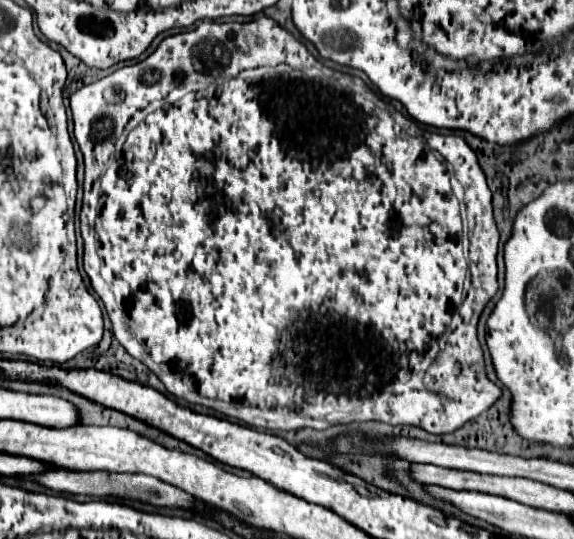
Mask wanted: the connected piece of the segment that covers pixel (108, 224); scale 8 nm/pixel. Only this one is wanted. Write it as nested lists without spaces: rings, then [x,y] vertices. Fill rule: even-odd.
[[[259,16],[245,24],[201,22],[199,26],[195,26],[195,30],[185,30],[175,36],[167,36],[157,46],[157,50],[145,60],[137,64],[127,64],[101,80],[83,86],[71,96],[75,138],[85,156],[83,190],[91,190],[94,182],[101,177],[95,234],[91,233],[85,217],[82,217],[80,223],[85,245],[83,268],[91,280],[93,290],[99,294],[107,308],[107,314],[113,322],[115,338],[133,358],[141,360],[165,384],[167,392],[171,392],[177,400],[201,404],[225,414],[227,418],[237,418],[247,422],[249,426],[267,430],[325,430],[329,424],[379,420],[389,422],[393,426],[413,424],[433,434],[445,434],[457,430],[465,422],[489,410],[501,398],[503,390],[487,378],[485,358],[477,338],[479,316],[487,302],[499,290],[499,230],[493,218],[491,190],[485,182],[485,174],[479,166],[479,160],[475,158],[471,146],[467,146],[467,142],[455,134],[443,136],[425,132],[429,144],[427,146],[423,140],[423,132],[419,132],[419,136],[409,134],[395,122],[395,118],[387,110],[381,110],[371,100],[367,100],[361,90],[361,84],[365,86],[365,82],[357,76],[323,66],[307,50],[307,46],[301,40],[297,40],[291,32],[287,32],[279,22],[275,22],[269,16]],[[175,90],[179,90],[181,94],[175,102],[169,102],[169,96]],[[143,108],[149,108],[149,116],[139,124],[139,128],[132,130],[136,125],[130,123],[130,120]],[[433,152],[439,152],[447,162],[451,162],[451,166],[439,160]],[[467,218],[471,240],[471,252],[468,257],[471,258],[471,268],[461,246],[461,233],[463,229],[468,228]],[[471,272],[473,282],[481,286],[481,298],[473,298],[477,300],[473,302],[477,304],[477,308],[463,316],[463,324],[449,334],[445,348],[441,350],[439,340],[451,324],[453,310],[462,303],[465,274],[469,274],[471,280]],[[433,364],[435,368],[439,368],[439,376],[435,376],[435,380],[425,380],[427,370]]]

